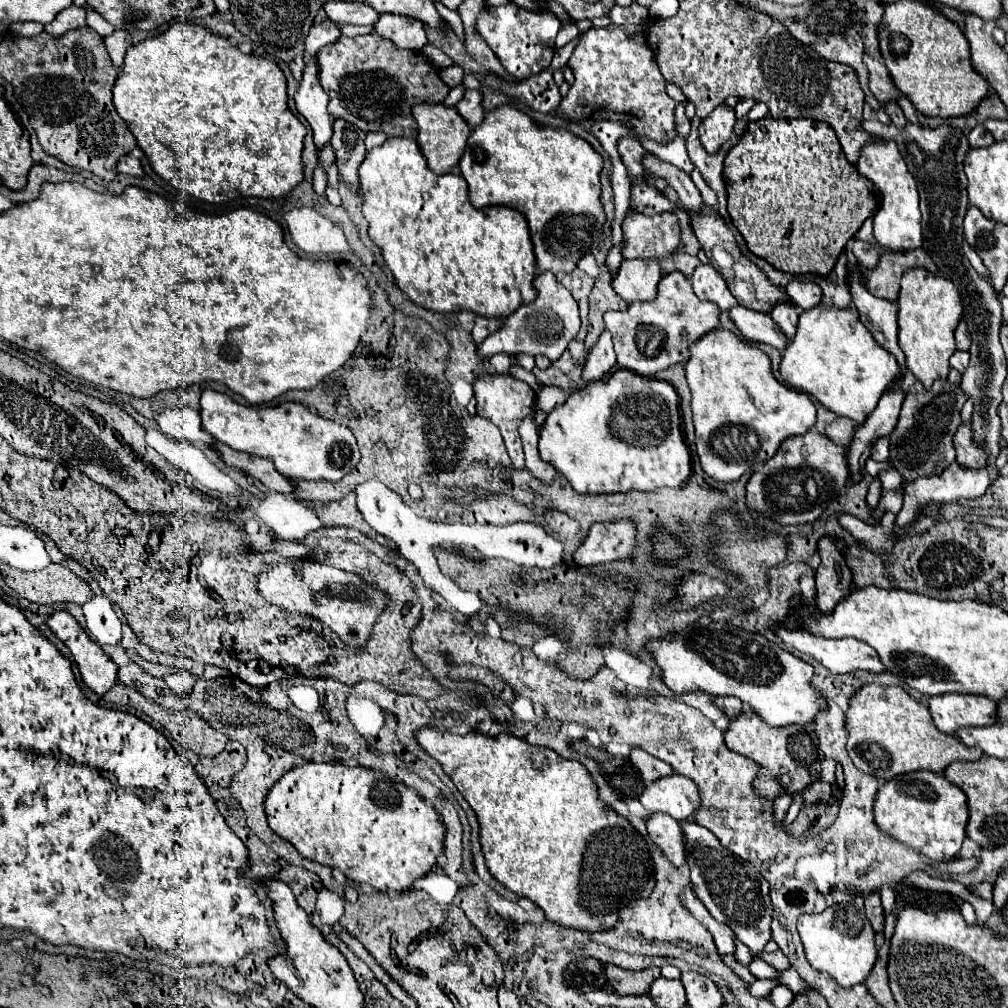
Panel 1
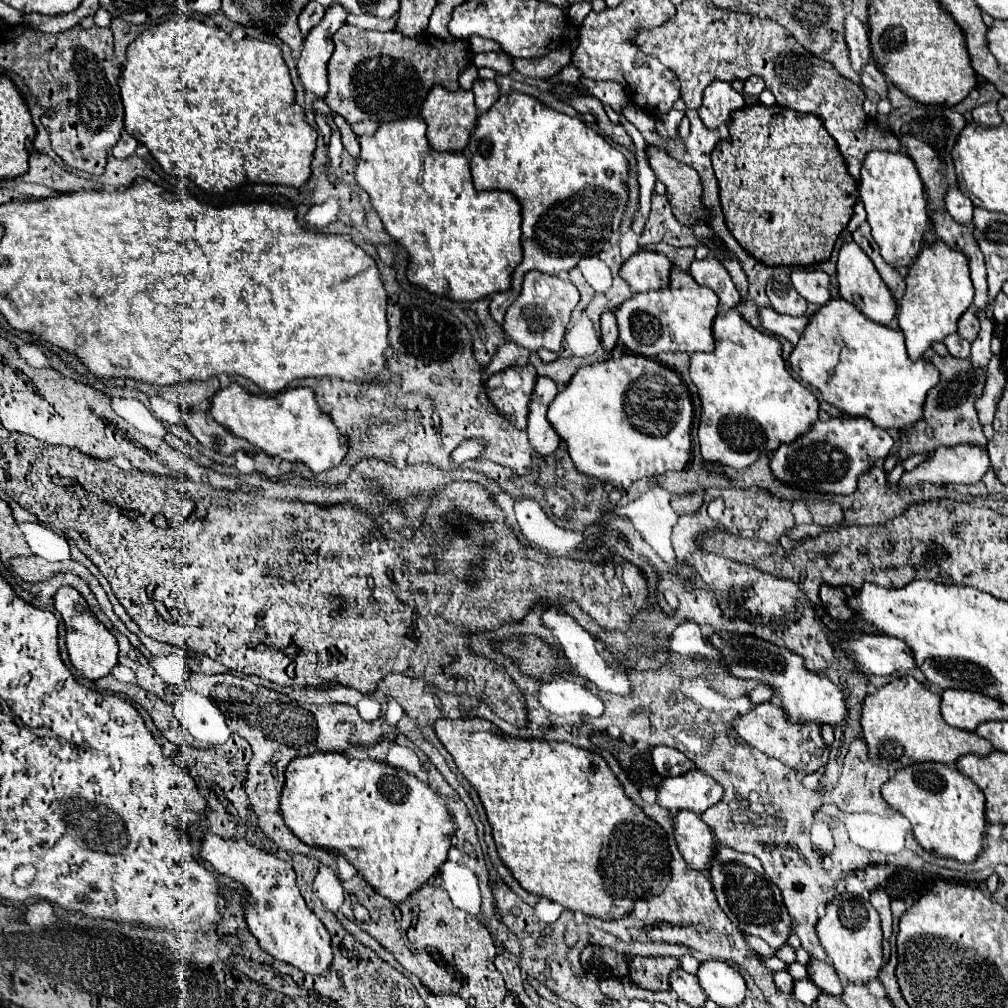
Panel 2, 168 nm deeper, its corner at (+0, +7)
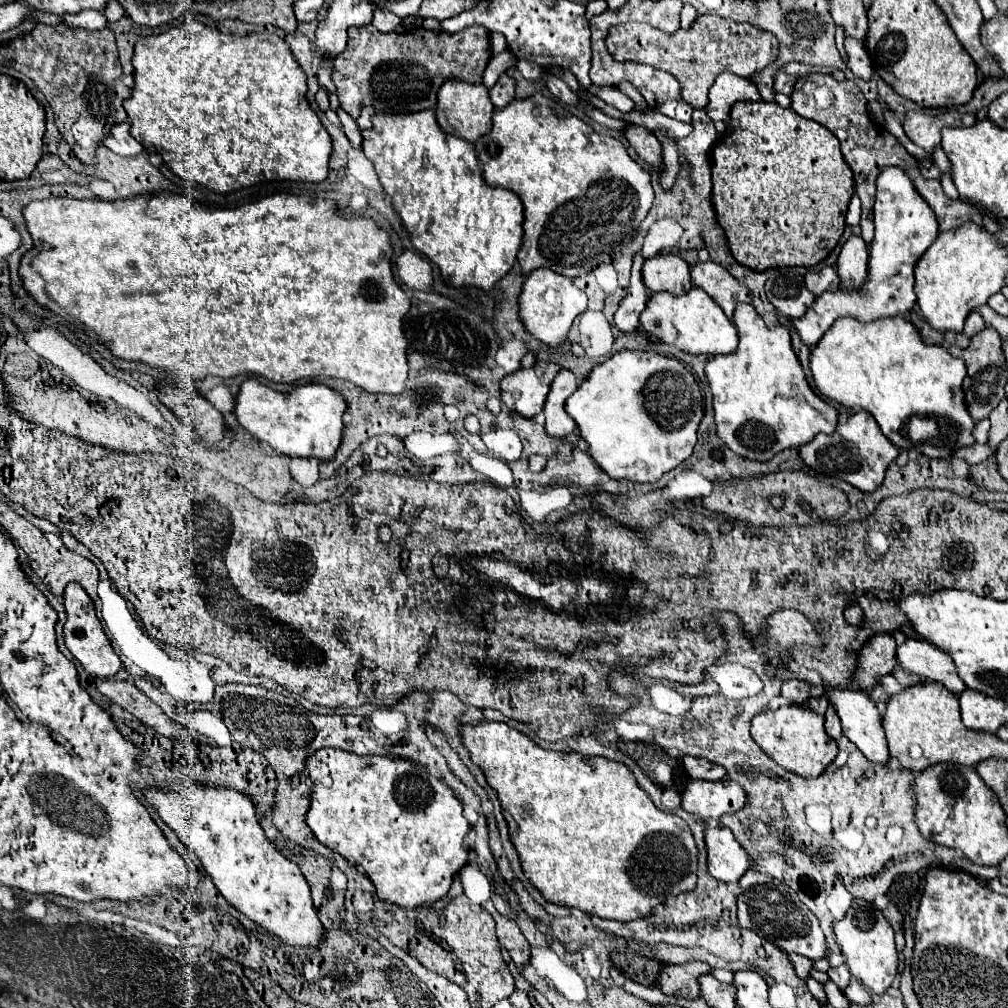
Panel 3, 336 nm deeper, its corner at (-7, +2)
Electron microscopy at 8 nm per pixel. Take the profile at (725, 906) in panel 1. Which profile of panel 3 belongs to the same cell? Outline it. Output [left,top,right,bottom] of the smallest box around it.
[738,869,826,959]

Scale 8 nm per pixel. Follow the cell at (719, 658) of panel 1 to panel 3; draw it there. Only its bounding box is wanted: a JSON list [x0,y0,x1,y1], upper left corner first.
[820,689,888,763]

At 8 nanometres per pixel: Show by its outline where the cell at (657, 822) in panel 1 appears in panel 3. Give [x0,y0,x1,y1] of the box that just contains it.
[704,825,750,883]

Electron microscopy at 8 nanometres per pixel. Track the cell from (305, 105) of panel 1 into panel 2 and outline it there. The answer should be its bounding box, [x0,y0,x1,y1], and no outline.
[297,4,347,96]

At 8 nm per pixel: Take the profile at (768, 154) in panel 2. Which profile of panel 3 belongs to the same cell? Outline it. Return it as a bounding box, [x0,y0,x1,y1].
[712,101,854,271]

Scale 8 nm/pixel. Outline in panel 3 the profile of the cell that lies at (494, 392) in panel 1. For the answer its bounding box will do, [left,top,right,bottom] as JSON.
[500,363,560,419]

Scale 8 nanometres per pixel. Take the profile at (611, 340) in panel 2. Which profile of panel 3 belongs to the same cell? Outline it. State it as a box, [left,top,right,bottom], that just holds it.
[614,251,648,333]

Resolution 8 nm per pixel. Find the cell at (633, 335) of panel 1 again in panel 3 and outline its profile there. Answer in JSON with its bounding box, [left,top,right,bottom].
[640,287,738,355]

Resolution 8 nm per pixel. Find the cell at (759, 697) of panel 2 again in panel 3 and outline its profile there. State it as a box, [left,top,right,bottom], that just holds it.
[782,681,810,705]

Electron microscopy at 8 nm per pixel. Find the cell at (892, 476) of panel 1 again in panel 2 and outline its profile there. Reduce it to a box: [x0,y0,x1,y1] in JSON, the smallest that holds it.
[901,444,989,484]

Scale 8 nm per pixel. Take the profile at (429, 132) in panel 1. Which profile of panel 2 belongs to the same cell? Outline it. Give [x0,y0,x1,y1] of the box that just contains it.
[421,84,479,152]

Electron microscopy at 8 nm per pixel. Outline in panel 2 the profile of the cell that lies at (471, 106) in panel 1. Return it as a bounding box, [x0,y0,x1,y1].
[473,80,499,112]

